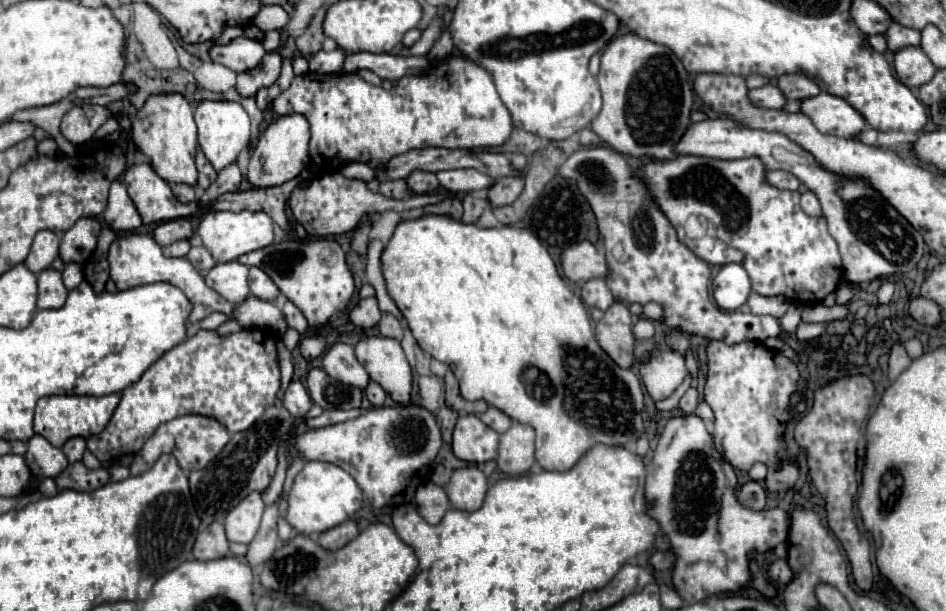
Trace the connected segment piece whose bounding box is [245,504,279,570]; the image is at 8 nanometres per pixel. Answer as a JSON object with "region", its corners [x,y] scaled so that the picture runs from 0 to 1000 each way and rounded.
{"region":[[[293,825],[284,828],[278,841],[278,854],[276,864],[272,871],[272,877],[267,881],[267,887],[263,890],[263,900],[259,907],[261,923],[270,933],[274,930],[280,917],[284,917],[284,910],[289,910],[293,890],[295,890],[295,877],[293,877],[293,845],[295,845],[295,831]]]}

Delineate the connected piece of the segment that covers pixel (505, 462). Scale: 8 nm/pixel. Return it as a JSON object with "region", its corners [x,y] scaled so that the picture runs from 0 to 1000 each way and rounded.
{"region":[[[542,691],[542,697],[534,710],[530,710],[527,720],[527,750],[525,750],[527,769],[540,779],[555,776],[566,756],[563,723],[566,723],[563,700],[557,694]]]}

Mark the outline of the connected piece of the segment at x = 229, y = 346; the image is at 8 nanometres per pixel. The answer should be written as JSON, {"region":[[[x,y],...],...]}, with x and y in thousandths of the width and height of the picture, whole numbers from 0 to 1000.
{"region":[[[212,537],[204,553],[198,553],[174,576],[143,628],[128,642],[128,658],[113,700],[103,714],[92,717],[92,733],[107,756],[145,743],[172,691],[196,678],[227,684],[242,710],[257,707],[289,664],[295,632],[297,612],[289,550],[272,537],[253,540],[242,550],[232,550],[229,540]]]}

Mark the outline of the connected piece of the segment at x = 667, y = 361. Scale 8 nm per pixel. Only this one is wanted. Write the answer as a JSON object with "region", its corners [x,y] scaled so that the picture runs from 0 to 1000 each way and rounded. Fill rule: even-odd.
{"region":[[[695,573],[678,592],[678,619],[690,655],[707,651],[726,615],[724,586],[711,573]]]}

